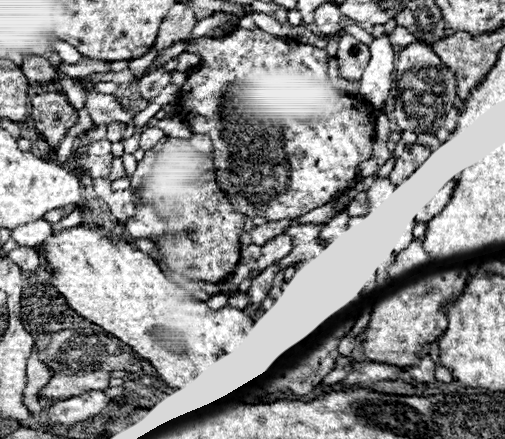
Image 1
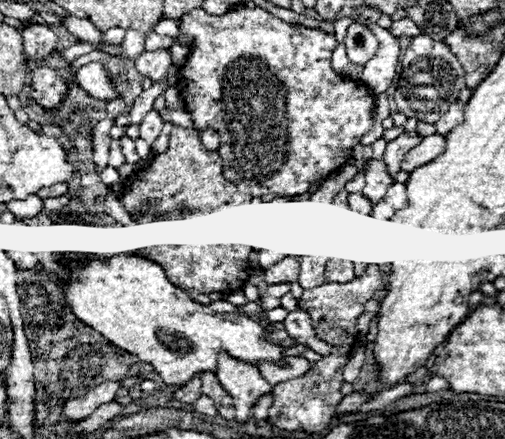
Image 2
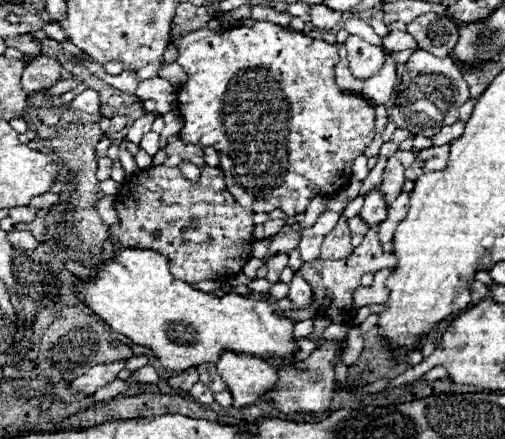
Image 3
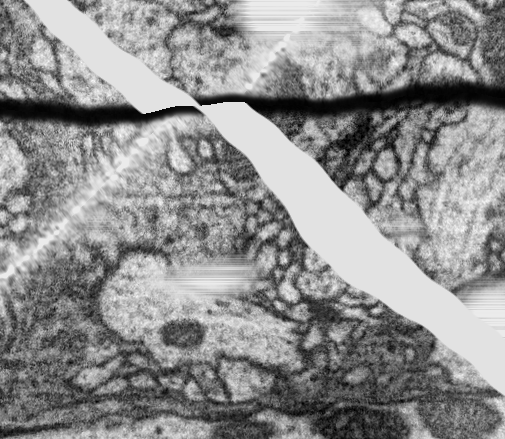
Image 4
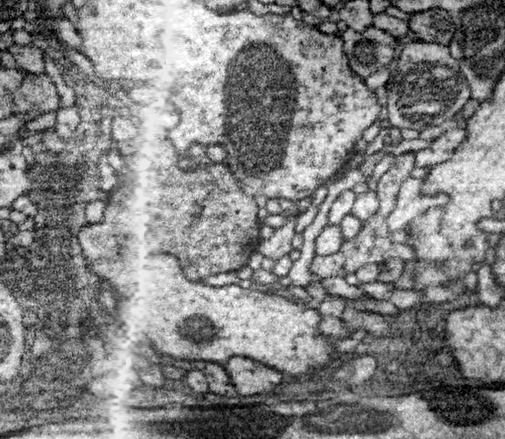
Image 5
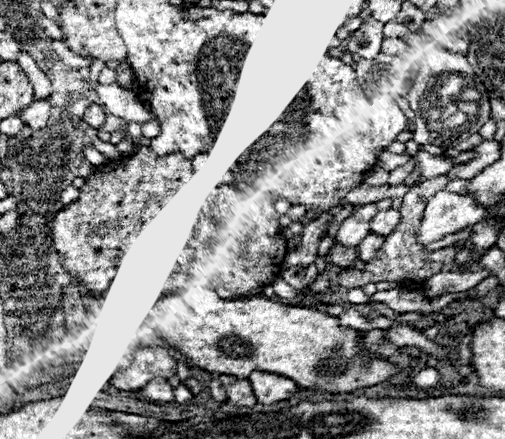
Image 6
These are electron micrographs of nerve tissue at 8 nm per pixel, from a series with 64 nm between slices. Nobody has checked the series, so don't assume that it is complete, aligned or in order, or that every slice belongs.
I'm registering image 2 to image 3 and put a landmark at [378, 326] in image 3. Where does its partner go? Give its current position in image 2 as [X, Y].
[379, 342]

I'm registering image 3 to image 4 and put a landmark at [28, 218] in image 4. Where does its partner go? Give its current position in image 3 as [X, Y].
[42, 211]

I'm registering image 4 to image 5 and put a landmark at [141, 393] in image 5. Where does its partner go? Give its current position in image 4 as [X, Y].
[136, 403]

